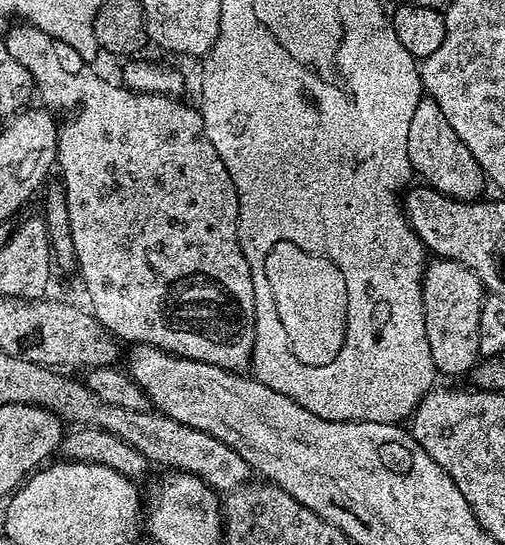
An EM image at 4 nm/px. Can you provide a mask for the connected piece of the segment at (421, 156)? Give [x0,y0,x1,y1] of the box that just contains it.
[407,96,487,202]

